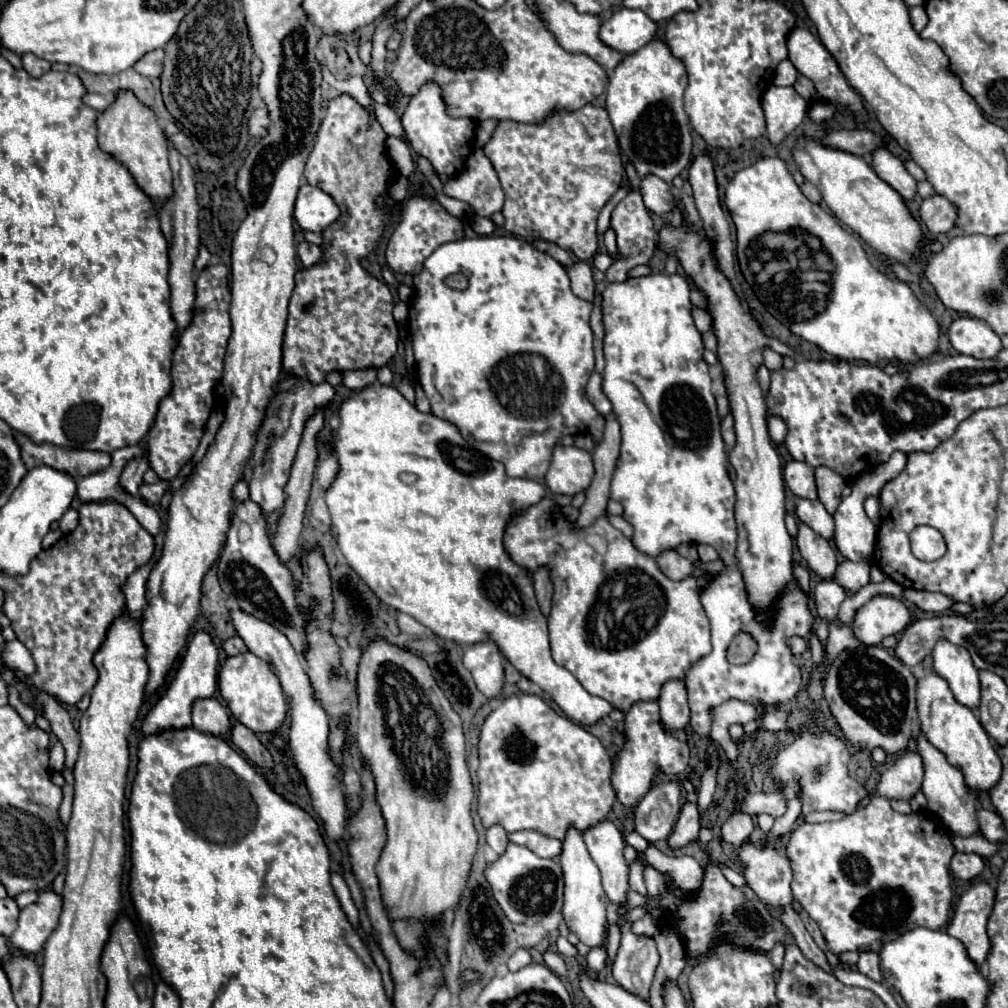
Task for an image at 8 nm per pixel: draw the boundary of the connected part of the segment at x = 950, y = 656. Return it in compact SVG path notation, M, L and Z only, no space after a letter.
M940 638L934 646L932 658L934 670L946 678L954 698L968 708L976 708L980 704L980 682L968 650Z

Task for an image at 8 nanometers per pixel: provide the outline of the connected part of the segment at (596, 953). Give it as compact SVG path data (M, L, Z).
M600 946L600 948L592 948L588 958L586 958L586 964L590 970L594 972L600 972L604 966L606 966L606 946Z

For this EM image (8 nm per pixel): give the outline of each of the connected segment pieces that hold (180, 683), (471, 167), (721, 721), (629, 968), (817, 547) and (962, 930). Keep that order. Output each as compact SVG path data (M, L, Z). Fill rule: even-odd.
M196 630L192 638L188 640L186 652L180 660L178 670L174 672L172 682L168 684L164 694L158 698L158 702L142 718L142 732L154 734L158 730L168 730L168 728L188 728L192 724L192 718L190 718L192 702L196 698L214 696L218 688L218 660L220 660L220 650L214 644L212 636L206 630Z
M480 148L472 152L464 172L458 178L444 180L442 192L450 198L466 202L474 214L486 218L490 218L494 212L500 212L504 206L500 180Z
M728 700L716 708L712 708L712 732L710 738L714 742L720 742L722 748L726 750L726 756L730 758L730 762L736 762L738 758L738 746L730 740L728 734L728 726L736 724L736 722L750 722L758 716L756 708L748 702L740 702L740 700Z
M624 920L620 932L622 940L612 964L612 976L618 986L640 996L642 1000L648 1000L654 972L660 962L656 942L650 936L634 934L630 920Z
M798 524L798 548L802 558L808 562L808 568L816 572L822 580L828 580L834 576L838 558L836 550L828 540L824 540L820 534L816 534L812 528L806 524Z
M974 880L972 886L960 896L954 910L954 918L948 924L948 934L964 942L968 956L980 966L990 950L986 934L986 922L994 906L994 888L982 880Z

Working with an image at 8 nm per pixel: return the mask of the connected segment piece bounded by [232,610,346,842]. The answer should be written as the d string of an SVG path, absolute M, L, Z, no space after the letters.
M242 610L232 612L232 622L236 626L238 636L248 646L248 650L252 654L256 654L258 658L262 658L264 662L268 662L270 670L278 676L280 686L282 686L282 690L288 698L288 706L290 706L290 754L292 754L292 760L304 778L304 784L310 792L310 800L312 800L316 814L324 822L326 836L334 842L344 840L346 838L346 800L344 800L342 782L340 782L340 768L334 764L332 754L328 750L330 748L328 746L330 718L314 696L314 688L306 674L304 662L300 660L300 656L296 656L288 638L282 632L278 632L274 626L270 626Z

